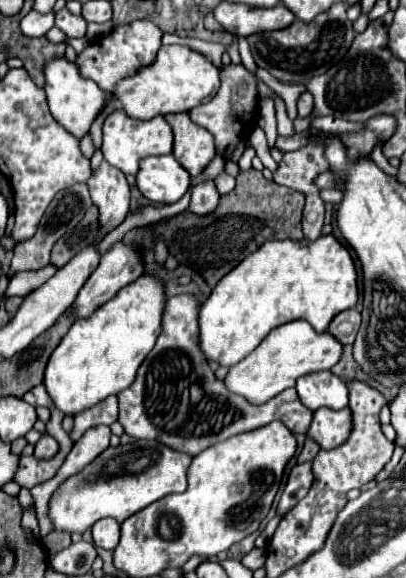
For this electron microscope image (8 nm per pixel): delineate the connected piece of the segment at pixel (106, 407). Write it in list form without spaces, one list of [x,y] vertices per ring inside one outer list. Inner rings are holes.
[[[108,396],[106,400],[98,402],[96,406],[86,408],[84,412],[76,414],[70,438],[72,438],[72,442],[76,442],[88,428],[92,428],[96,424],[110,426],[112,422],[116,422],[116,418],[118,418],[118,400],[116,400],[116,396]]]

